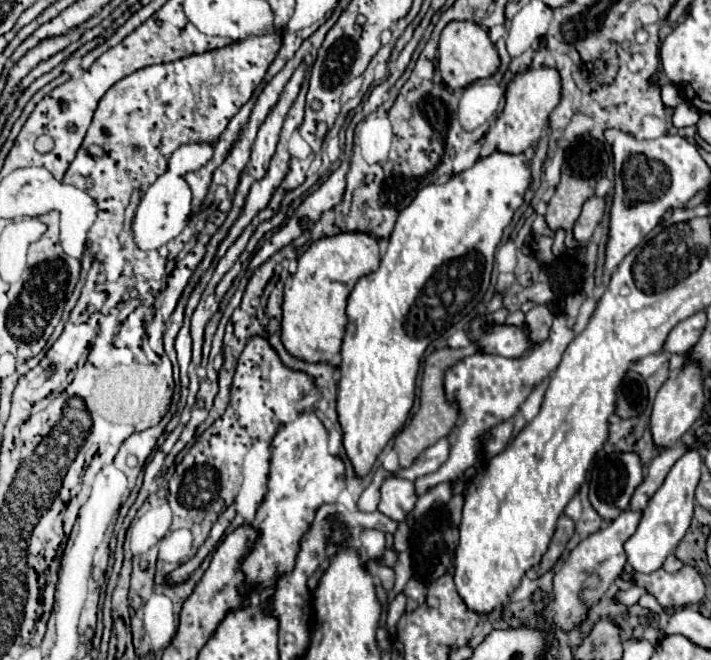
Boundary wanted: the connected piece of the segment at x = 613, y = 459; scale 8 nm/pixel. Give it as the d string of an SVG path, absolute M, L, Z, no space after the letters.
M612 453L596 461L592 467L592 481L590 481L590 503L598 511L598 515L606 521L616 519L624 509L628 509L628 503L636 491L636 487L642 483L642 465L636 453Z

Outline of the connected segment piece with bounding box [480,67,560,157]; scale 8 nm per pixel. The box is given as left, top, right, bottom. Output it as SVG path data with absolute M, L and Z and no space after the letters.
M554 67L526 69L514 75L506 89L506 105L496 123L486 133L486 143L482 147L480 157L494 153L494 147L504 153L522 153L534 145L534 141L542 135L542 129L548 125L548 117L552 109L560 101L560 73Z

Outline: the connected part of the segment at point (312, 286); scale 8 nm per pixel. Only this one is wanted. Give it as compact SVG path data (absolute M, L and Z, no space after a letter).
M360 231L316 239L298 259L298 271L290 277L284 289L282 305L282 343L294 357L318 363L336 361L340 343L348 325L346 301L356 281L380 263L380 241Z

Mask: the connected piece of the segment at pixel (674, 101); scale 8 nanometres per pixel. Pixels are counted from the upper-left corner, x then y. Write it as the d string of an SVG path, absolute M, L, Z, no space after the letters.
M668 83L668 85L664 85L662 87L662 103L666 105L666 107L678 107L680 103L684 103L684 99L682 99L682 95L680 95L680 89L676 87L676 85L672 85L672 83Z

